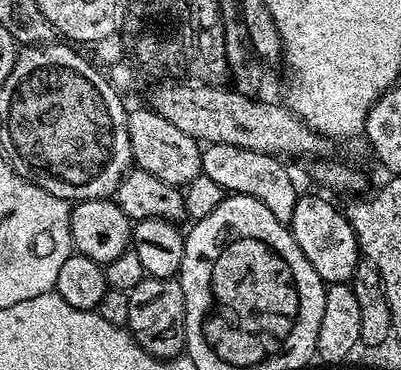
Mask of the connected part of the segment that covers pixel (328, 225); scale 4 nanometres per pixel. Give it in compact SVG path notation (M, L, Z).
M316 194L297 197L294 204L294 216L290 229L298 248L302 248L302 256L310 260L314 272L326 284L333 282L351 283L352 273L362 261L360 245L356 242L356 233L349 224L343 209Z

